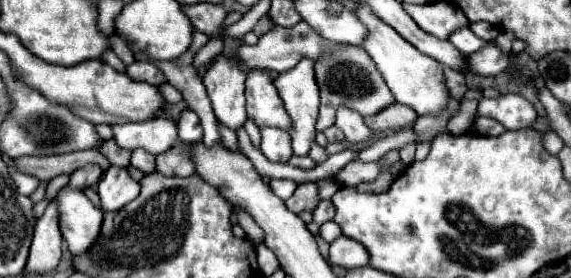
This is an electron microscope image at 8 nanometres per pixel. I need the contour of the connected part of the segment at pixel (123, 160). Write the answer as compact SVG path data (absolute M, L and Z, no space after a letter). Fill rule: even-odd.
M106 140L102 142L100 150L104 150L104 156L110 160L112 166L120 166L120 168L126 168L130 164L130 150L124 150L120 146L116 146L114 140Z

